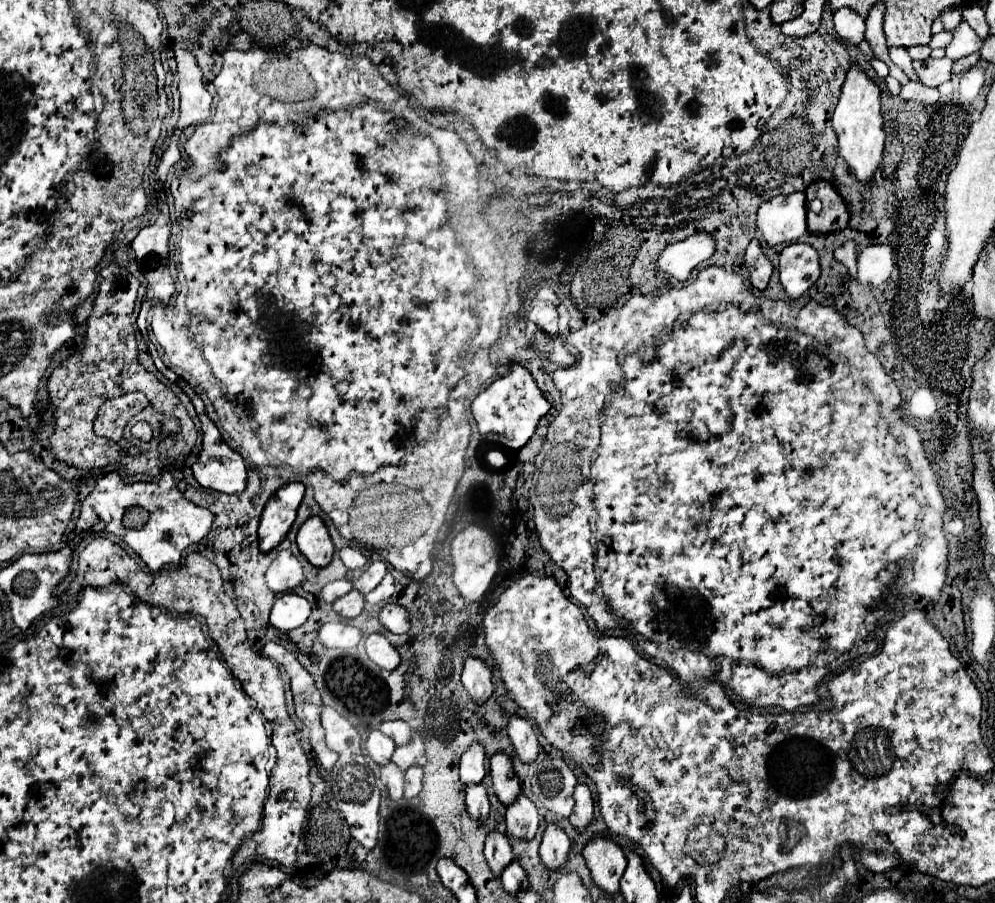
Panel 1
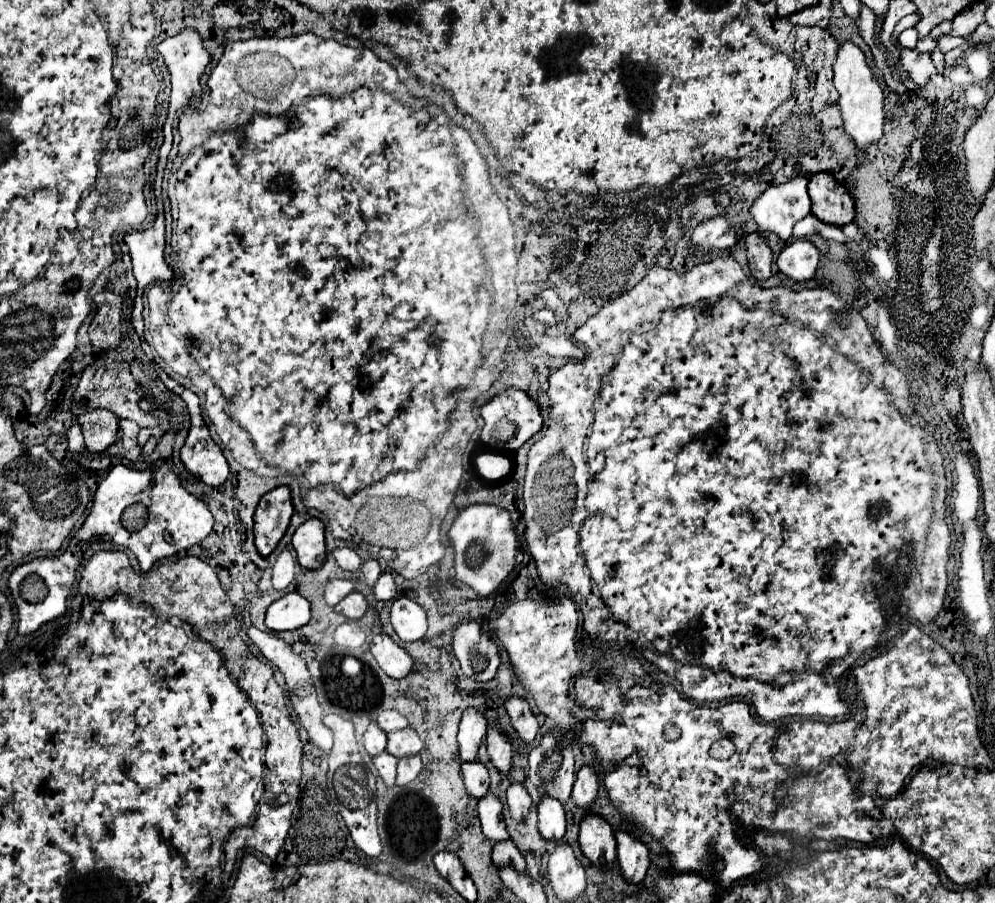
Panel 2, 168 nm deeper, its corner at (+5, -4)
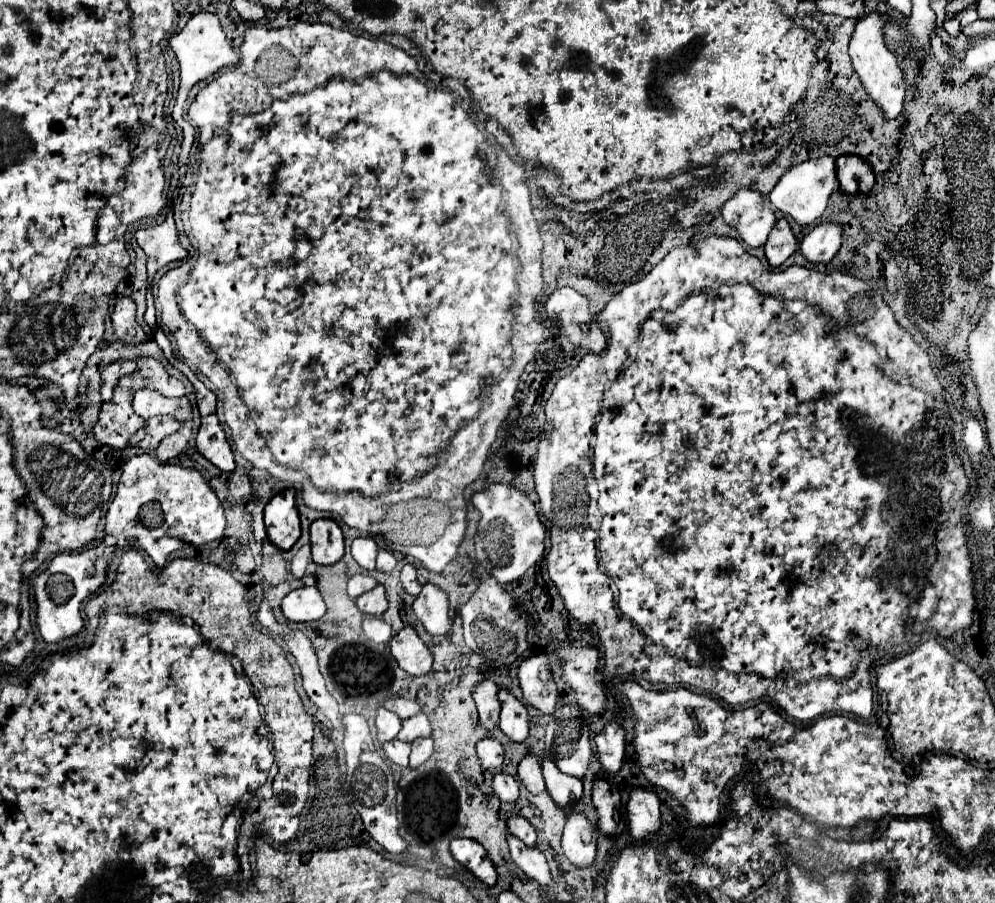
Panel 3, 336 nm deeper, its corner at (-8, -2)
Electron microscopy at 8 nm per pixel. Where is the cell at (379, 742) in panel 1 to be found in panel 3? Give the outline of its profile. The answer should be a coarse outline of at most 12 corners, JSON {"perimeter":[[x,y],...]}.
{"perimeter":[[380,707],[376,715],[378,741],[396,739],[402,721]]}

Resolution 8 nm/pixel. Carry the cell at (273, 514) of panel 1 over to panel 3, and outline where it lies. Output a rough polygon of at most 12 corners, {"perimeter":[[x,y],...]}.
{"perimeter":[[296,489],[264,509],[268,539],[288,551],[300,537]]}

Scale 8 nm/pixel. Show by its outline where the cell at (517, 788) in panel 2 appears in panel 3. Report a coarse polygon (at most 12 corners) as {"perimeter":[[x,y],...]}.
{"perimeter":[[534,755],[520,761],[518,779],[528,793],[546,789],[540,761]]}

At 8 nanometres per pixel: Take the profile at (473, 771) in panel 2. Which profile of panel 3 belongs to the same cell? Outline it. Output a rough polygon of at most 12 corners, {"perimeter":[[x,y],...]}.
{"perimeter":[[494,739],[476,745],[478,759],[492,775],[502,771],[504,749]]}

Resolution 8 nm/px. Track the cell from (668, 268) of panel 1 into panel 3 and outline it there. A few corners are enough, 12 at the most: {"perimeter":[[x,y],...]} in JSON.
{"perimeter":[[750,189],[726,201],[722,217],[750,247],[776,223],[770,201]]}

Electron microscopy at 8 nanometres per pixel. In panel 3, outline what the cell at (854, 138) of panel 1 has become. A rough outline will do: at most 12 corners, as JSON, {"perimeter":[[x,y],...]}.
{"perimeter":[[868,13],[850,39],[850,59],[870,101],[890,121],[906,83],[882,27]]}

